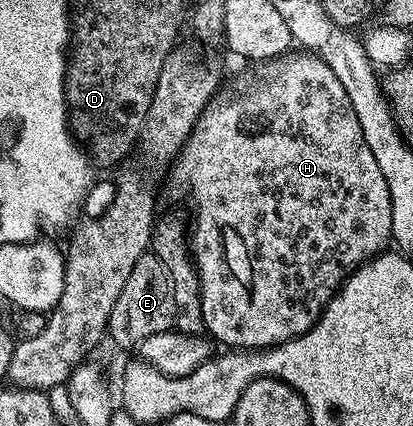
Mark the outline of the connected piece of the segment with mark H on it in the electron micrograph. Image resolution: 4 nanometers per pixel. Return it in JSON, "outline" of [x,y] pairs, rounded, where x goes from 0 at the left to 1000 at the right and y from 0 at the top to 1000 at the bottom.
{"outline":[[[712,127],[646,146],[637,155],[644,160],[598,204],[586,204],[559,223],[530,221],[511,237],[489,258],[489,272],[475,284],[465,312],[450,324],[450,338],[407,401],[414,434],[431,448],[460,448],[460,467],[470,474],[470,533],[465,523],[455,568],[484,660],[492,770],[511,798],[530,796],[533,803],[550,805],[545,812],[557,819],[663,815],[671,805],[751,777],[840,646],[906,601],[927,596],[949,561],[949,462],[939,453],[939,425],[930,425],[930,406],[920,406],[920,387],[910,387],[910,369],[901,369],[891,331],[881,331],[872,284],[862,284],[862,256],[852,256],[852,237],[843,237],[833,200],[814,190],[814,171],[794,162],[772,129]]]}

